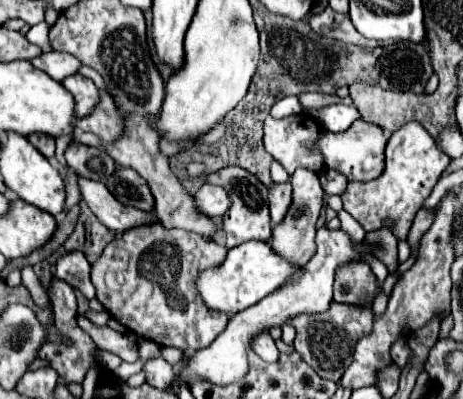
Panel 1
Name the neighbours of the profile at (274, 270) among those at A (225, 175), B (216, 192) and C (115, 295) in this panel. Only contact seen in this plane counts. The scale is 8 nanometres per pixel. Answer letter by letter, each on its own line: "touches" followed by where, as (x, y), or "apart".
A: touches (249, 241)
B: apart
C: touches (198, 290)

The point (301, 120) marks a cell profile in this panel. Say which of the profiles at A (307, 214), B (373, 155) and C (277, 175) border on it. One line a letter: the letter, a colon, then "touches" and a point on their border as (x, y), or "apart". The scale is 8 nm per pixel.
A: touches (305, 168)
B: touches (319, 151)
C: touches (282, 166)

